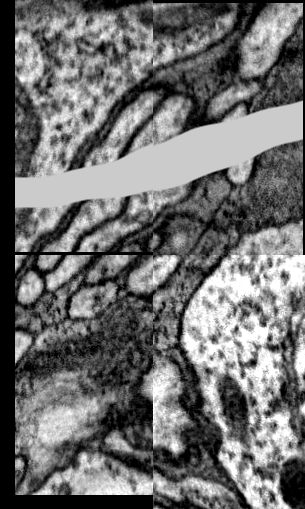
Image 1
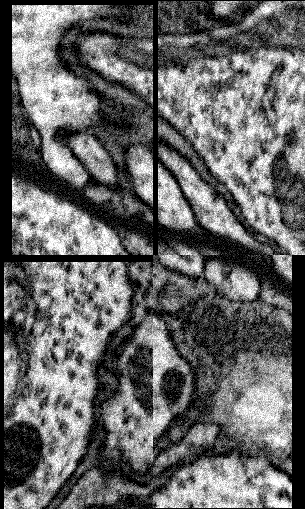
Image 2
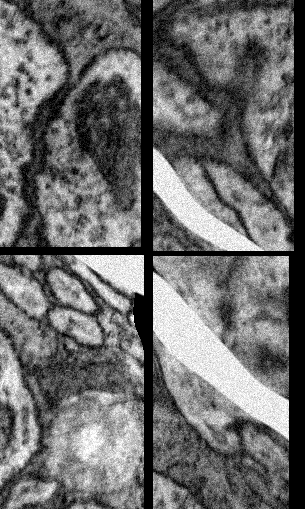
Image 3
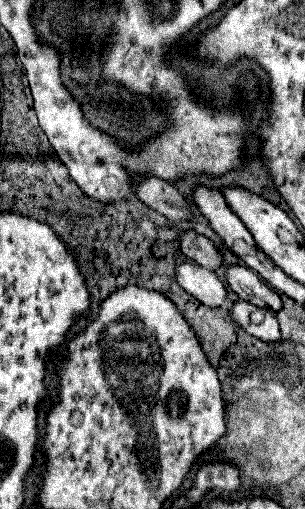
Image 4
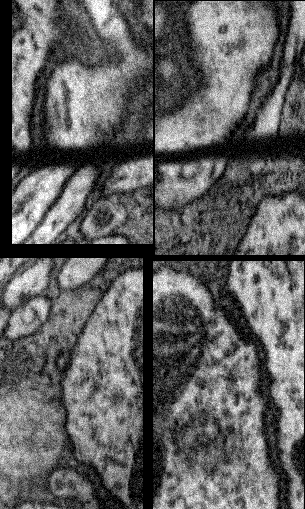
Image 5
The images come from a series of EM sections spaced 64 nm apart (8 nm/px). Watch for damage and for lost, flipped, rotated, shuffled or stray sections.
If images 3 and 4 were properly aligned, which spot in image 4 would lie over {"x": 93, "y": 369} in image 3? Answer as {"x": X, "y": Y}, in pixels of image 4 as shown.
{"x": 264, "y": 357}

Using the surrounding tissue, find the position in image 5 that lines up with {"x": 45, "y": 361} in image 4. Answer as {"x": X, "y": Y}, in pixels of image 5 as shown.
{"x": 257, "y": 357}

